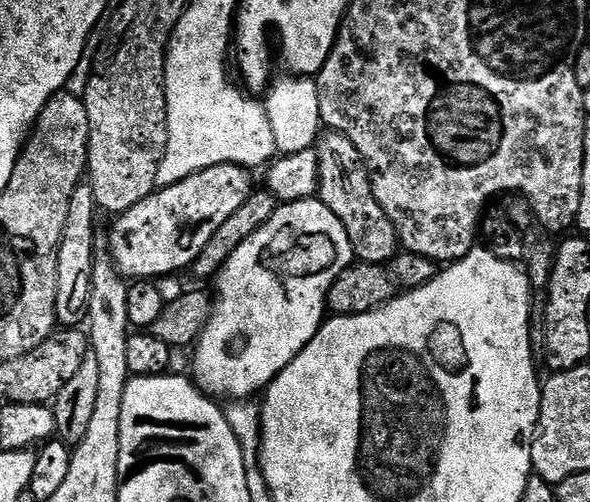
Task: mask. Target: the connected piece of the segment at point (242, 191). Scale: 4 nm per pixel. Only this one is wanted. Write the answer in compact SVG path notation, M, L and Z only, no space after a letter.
M235 163L212 165L171 187L158 187L144 201L121 212L108 232L114 265L130 281L158 281L161 275L193 268L216 229L248 201L251 172Z

